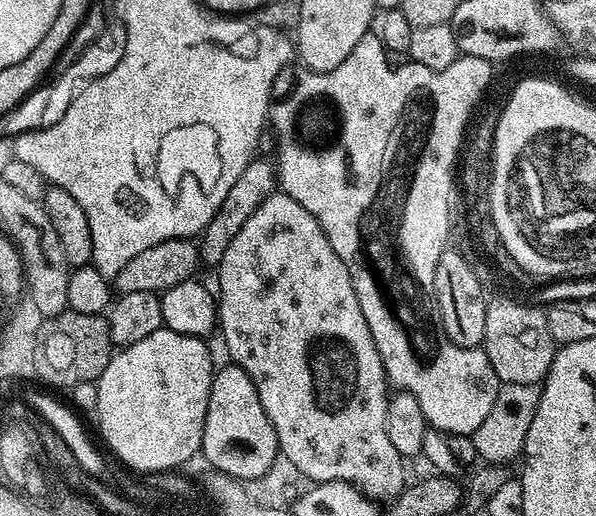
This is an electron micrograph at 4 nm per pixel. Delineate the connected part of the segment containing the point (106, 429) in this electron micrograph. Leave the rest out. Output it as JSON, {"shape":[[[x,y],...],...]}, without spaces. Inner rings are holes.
{"shape":[[[163,326],[155,330],[155,334],[147,334],[147,338],[114,351],[107,368],[96,381],[95,417],[106,446],[126,469],[135,473],[171,472],[200,453],[203,422],[207,418],[207,398],[211,394],[215,371],[215,363],[209,357],[209,348],[205,344],[208,343],[202,337],[175,334],[175,330]]]}

